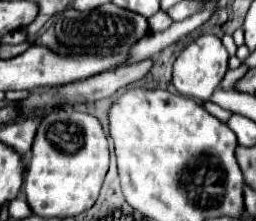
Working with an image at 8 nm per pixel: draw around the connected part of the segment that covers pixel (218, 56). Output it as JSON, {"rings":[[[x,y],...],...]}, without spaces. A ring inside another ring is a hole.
{"rings":[[[200,35],[190,45],[186,45],[184,51],[178,55],[178,59],[174,61],[172,85],[180,95],[208,101],[208,97],[220,85],[226,71],[228,71],[228,51],[222,45],[222,41],[216,35]]]}

